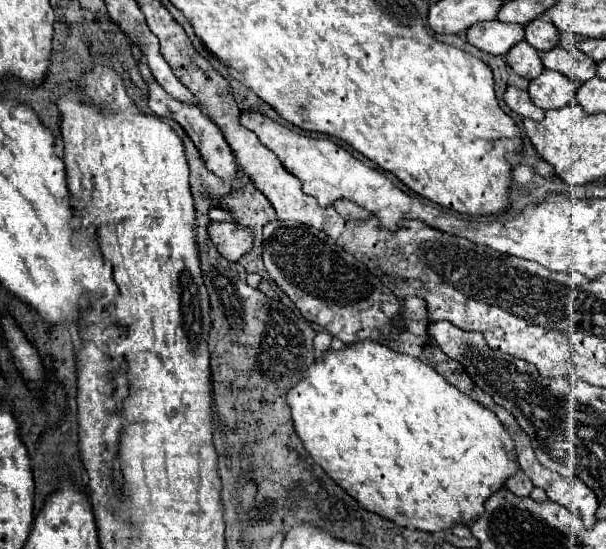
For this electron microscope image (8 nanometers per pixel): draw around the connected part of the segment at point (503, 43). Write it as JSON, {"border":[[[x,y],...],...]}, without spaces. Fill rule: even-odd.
{"border":[[[499,20],[493,22],[477,22],[467,30],[467,42],[487,54],[503,56],[523,40],[523,26],[505,24]]]}

